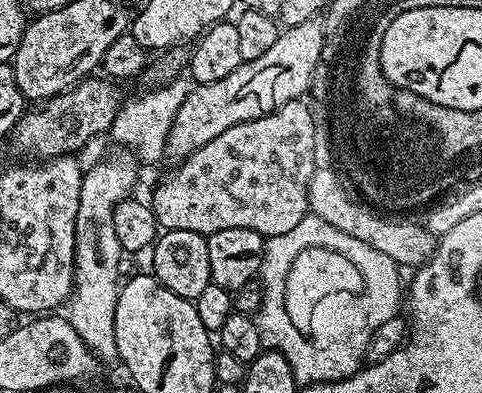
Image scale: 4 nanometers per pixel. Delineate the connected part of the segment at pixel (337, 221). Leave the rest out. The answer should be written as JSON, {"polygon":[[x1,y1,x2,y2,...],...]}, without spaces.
{"polygon":[[318,168,312,173,308,185,308,208,315,217,326,220,338,232,346,232,346,236,354,236,354,240,362,240,362,244,370,244,370,248,378,248,390,260,394,260,401,268,419,268,432,257,437,250,437,239,429,234,423,225,416,222,395,222,392,218,383,218,375,214,364,202,351,198,340,187,340,178,332,170]]}

